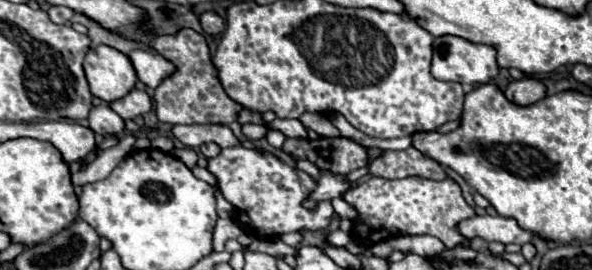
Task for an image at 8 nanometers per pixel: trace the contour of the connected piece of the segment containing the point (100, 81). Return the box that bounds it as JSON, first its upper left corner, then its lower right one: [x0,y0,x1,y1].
[83,45,137,103]

